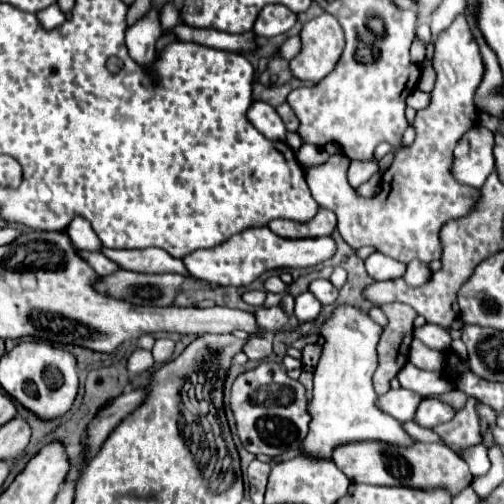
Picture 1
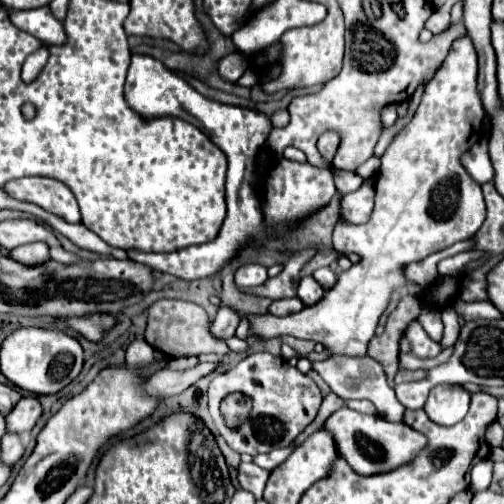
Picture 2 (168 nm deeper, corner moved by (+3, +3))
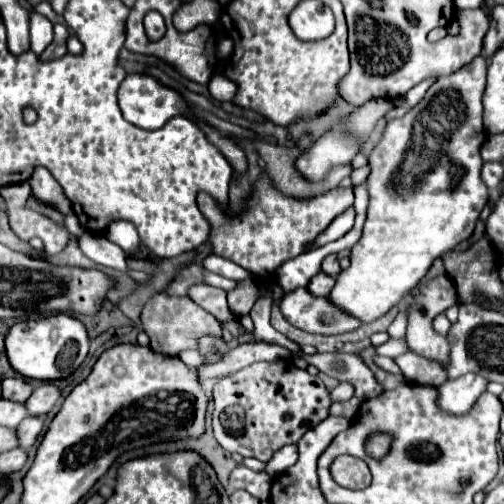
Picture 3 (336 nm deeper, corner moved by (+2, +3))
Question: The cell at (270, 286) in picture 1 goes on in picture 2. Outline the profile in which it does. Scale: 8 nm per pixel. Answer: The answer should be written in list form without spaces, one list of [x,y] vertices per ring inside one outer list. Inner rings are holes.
[[[242,264],[236,272],[234,272],[234,282],[240,288],[250,288],[250,286],[260,286],[264,284],[268,278],[266,274],[266,266],[262,264]]]

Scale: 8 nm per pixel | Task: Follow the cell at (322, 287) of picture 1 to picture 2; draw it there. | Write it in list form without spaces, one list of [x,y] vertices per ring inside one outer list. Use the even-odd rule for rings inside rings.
[[[326,266],[326,268],[318,268],[316,272],[314,272],[314,278],[322,284],[322,288],[324,290],[330,290],[332,286],[334,286],[334,282],[336,282],[336,274]]]

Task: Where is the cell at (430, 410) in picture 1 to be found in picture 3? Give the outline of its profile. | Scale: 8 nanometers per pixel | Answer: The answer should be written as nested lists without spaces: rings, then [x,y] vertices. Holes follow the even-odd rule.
[[[461,376],[457,380],[447,380],[437,388],[437,406],[449,416],[463,416],[473,408],[477,398],[485,392],[487,380],[481,376]]]

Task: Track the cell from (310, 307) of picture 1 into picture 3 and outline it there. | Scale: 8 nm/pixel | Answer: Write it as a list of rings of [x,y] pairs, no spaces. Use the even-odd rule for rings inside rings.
[[[319,272],[317,276],[311,278],[311,282],[307,284],[307,290],[309,290],[313,296],[319,296],[319,298],[321,298],[321,296],[329,296],[333,284],[335,284],[335,278],[325,276],[323,272]]]

